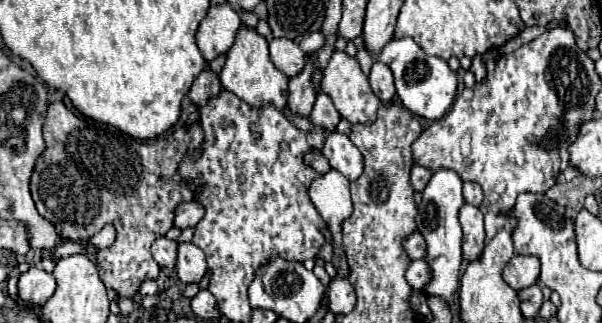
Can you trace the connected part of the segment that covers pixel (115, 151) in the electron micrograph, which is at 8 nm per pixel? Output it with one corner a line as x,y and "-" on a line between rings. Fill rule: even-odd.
56,101
46,113
44,141
46,149
36,161
30,181
30,193
38,213
58,225
64,239
72,241
86,241
106,223
112,223
118,231
116,243
97,252
96,265
108,289
132,299
142,281
158,279
160,267
150,253
152,241
172,229
174,209
182,201
196,197
184,183
178,165
186,153
190,153
192,159
200,157
204,141
200,123
160,135
154,145
136,141
114,127
110,137
106,125
80,119
62,101

